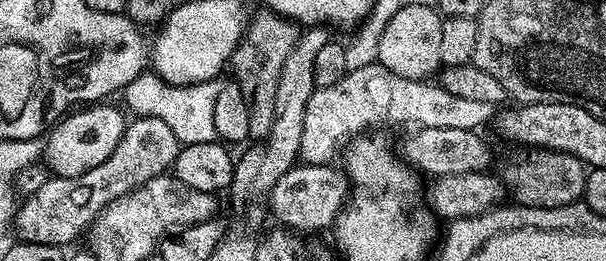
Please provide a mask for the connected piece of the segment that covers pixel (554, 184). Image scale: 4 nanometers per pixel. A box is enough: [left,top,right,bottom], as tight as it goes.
[501,150,589,207]

